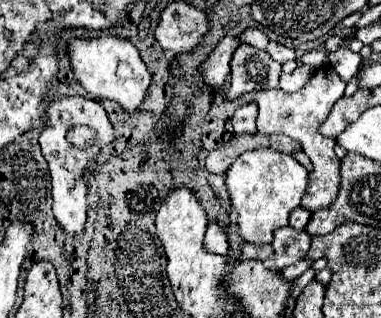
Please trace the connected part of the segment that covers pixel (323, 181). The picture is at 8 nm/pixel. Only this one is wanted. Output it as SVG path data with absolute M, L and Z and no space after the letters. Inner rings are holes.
M326 65L320 67L312 79L294 93L284 93L282 89L264 89L258 91L254 101L260 107L260 115L258 115L258 131L260 133L280 133L280 135L288 135L290 139L294 139L296 143L300 143L302 151L310 157L312 161L312 171L308 177L308 191L302 197L302 205L308 211L318 211L328 207L328 203L332 203L332 199L336 199L336 191L340 185L340 159L334 153L334 139L328 139L324 135L320 135L320 125L326 121L332 105L344 95L346 83L338 77L338 73Z

